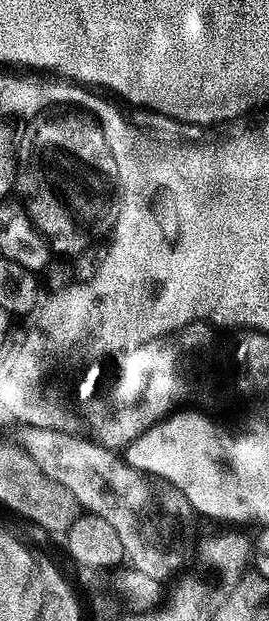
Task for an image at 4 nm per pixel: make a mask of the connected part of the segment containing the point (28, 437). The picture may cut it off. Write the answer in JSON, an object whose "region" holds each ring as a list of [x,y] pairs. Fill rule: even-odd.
{"region":[[[22,427],[21,438],[19,437],[19,444],[24,447],[25,451],[36,460],[39,468],[42,469],[45,476],[49,476],[51,480],[55,480],[56,483],[63,485],[67,488],[69,492],[76,498],[78,507],[89,513],[91,515],[99,516],[100,519],[106,520],[107,524],[110,524],[111,528],[114,528],[115,532],[119,535],[119,540],[122,541],[123,550],[125,552],[125,558],[128,562],[128,565],[139,572],[142,572],[152,578],[159,580],[160,582],[166,581],[166,578],[173,575],[185,562],[185,548],[178,542],[179,534],[187,533],[191,524],[188,521],[188,518],[195,518],[196,511],[191,508],[190,500],[187,496],[183,495],[183,492],[176,488],[175,485],[169,483],[162,483],[161,479],[155,477],[149,477],[144,475],[139,470],[135,469],[133,466],[129,466],[124,462],[124,459],[113,450],[107,449],[105,446],[102,446],[101,443],[97,443],[88,437],[81,438],[75,435],[75,432],[66,431],[66,430],[55,430],[55,429],[39,429],[39,427]]]}

